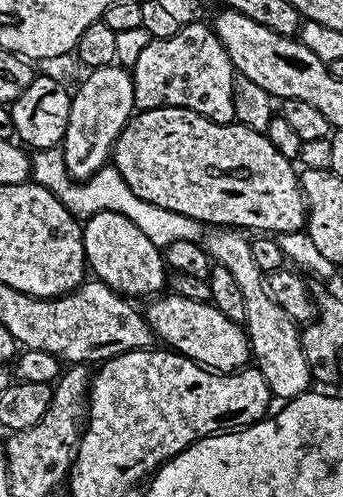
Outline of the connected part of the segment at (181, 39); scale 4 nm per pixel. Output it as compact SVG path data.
M185 23L179 30L165 40L147 41L148 45L136 56L136 68L131 69L132 82L136 86L136 108L185 108L194 110L219 124L235 121L234 114L234 69L222 42L215 31L204 24Z

